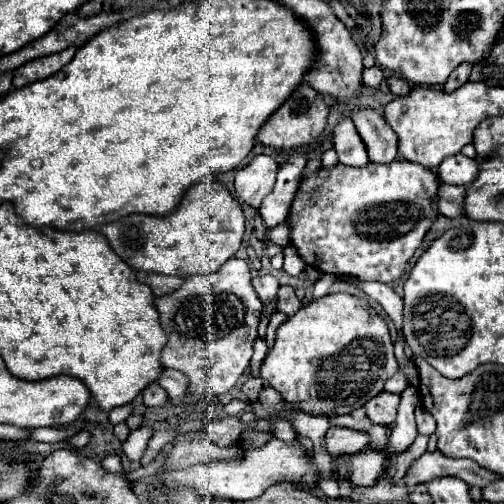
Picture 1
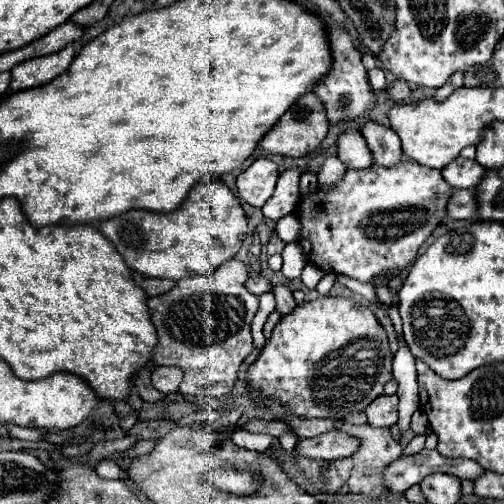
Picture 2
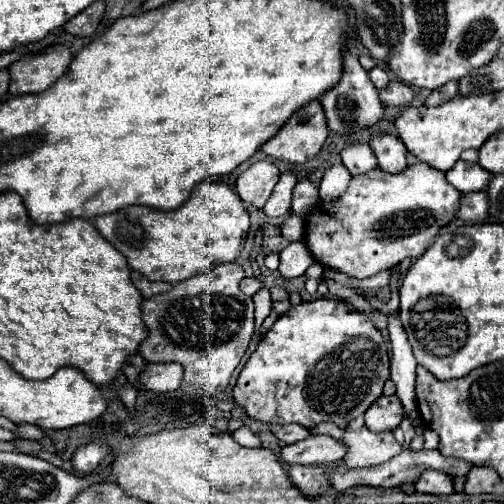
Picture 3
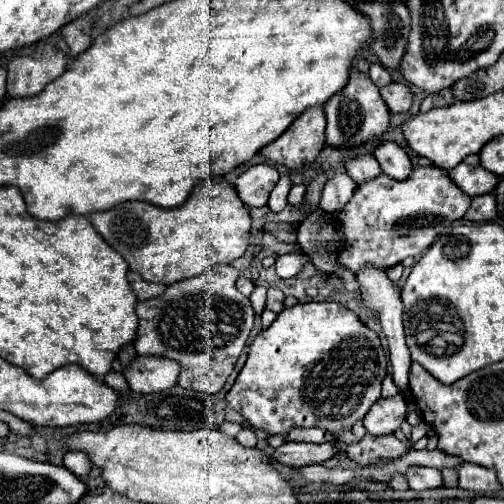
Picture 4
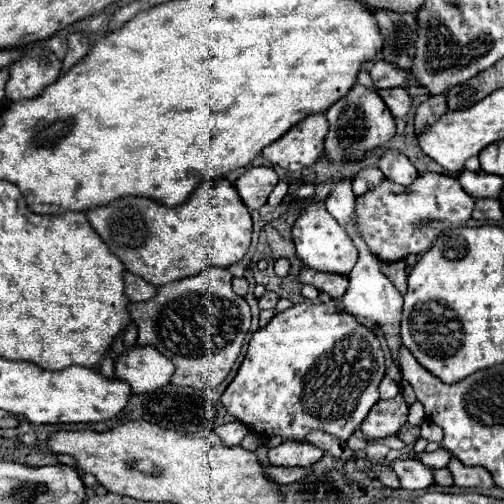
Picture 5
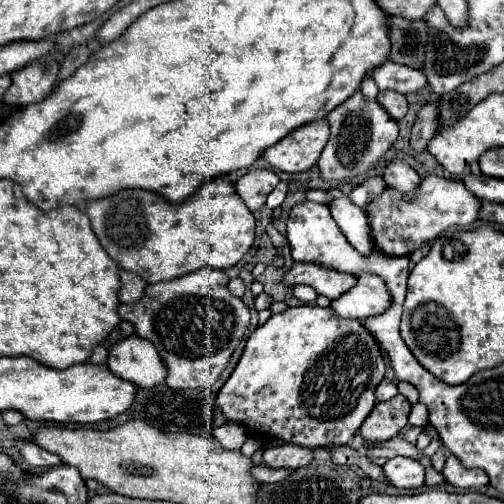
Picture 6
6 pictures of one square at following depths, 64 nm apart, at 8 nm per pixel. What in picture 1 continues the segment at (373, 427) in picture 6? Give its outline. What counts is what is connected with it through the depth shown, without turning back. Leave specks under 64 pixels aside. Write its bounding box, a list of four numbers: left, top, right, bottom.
[366,392,398,426]

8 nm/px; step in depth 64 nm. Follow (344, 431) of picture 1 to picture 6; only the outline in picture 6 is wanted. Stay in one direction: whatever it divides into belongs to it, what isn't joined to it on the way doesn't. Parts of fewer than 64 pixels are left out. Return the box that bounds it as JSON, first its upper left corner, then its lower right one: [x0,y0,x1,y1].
[262,444,312,468]

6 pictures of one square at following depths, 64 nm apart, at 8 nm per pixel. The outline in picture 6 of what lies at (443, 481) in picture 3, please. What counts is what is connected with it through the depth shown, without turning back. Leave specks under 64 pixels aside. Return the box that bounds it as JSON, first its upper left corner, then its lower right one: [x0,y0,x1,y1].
[382,456,424,488]

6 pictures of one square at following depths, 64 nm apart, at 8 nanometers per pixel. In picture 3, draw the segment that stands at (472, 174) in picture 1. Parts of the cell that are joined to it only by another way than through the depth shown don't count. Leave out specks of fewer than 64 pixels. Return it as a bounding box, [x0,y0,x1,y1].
[448,160,492,194]

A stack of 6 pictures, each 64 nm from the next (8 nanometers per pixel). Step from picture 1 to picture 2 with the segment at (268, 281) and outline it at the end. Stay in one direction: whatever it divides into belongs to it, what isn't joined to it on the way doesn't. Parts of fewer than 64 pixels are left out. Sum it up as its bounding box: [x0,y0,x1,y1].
[246,276,272,296]

